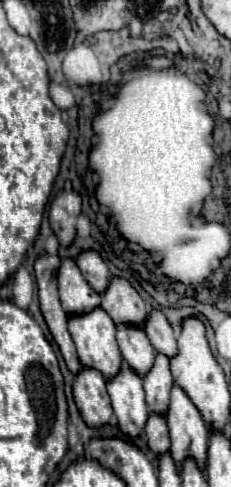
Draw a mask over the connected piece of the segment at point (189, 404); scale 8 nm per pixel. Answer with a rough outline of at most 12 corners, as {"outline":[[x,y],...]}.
{"outline":[[172,386],[164,414],[174,462],[206,462],[208,430],[200,410]]}

